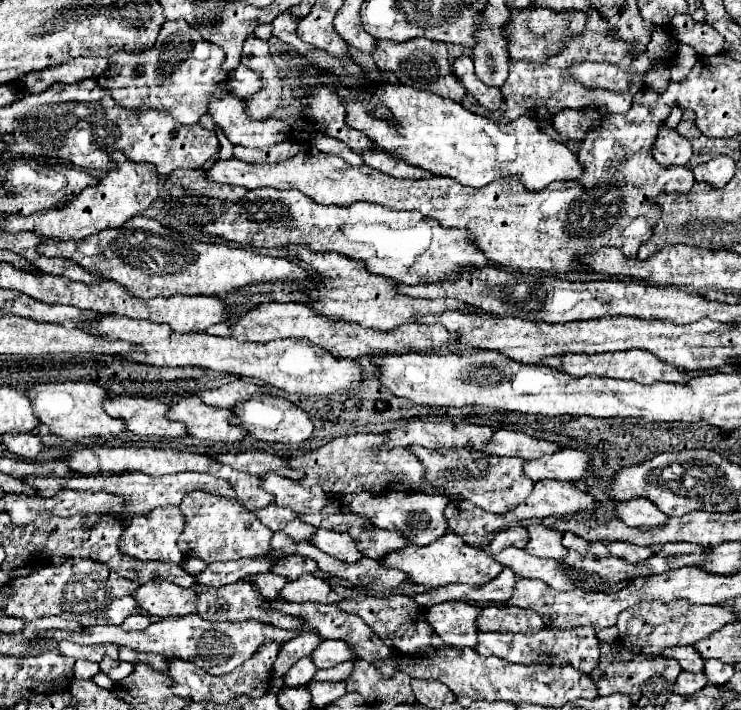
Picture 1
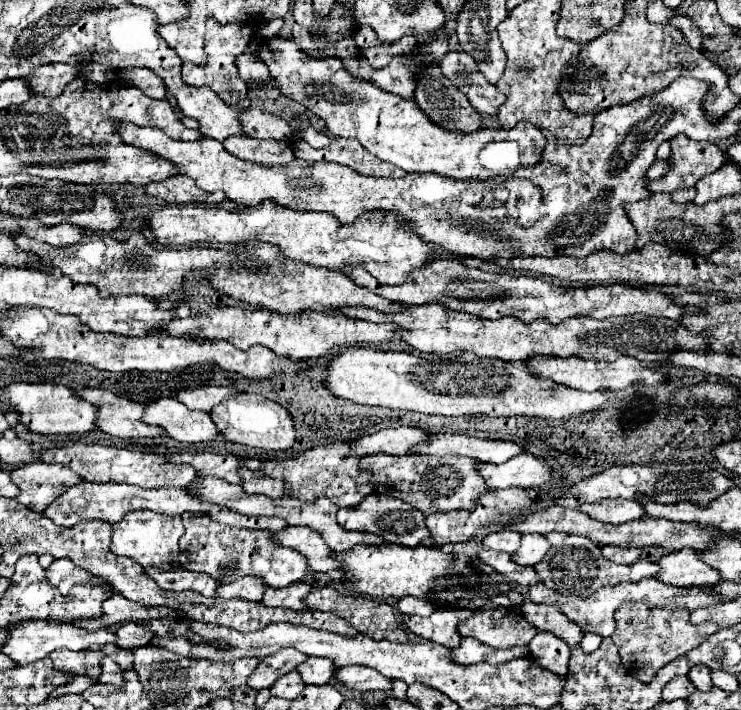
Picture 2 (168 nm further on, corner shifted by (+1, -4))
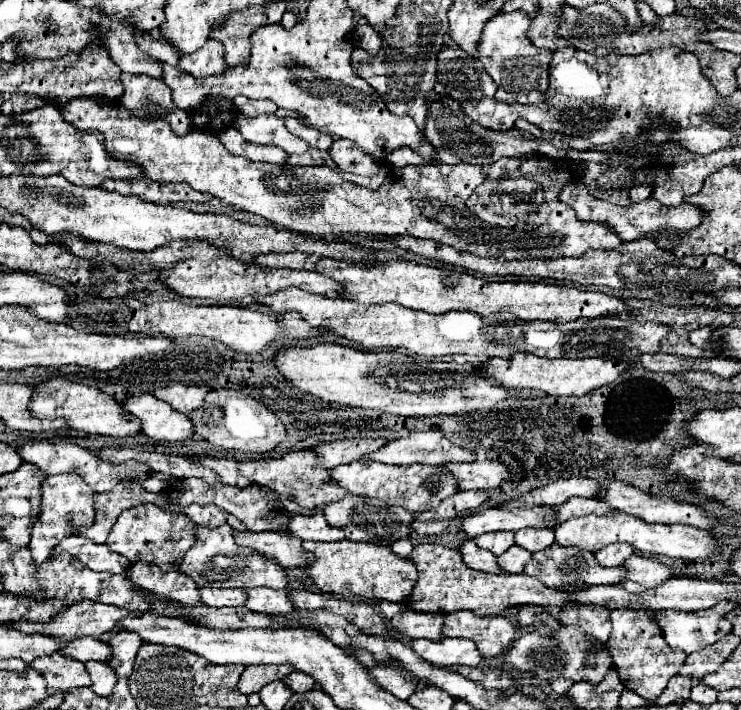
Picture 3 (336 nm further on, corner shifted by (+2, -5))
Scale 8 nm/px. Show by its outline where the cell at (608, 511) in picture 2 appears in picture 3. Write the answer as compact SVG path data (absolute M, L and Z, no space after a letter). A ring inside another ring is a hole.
M570 498L562 506L552 508L552 510L554 510L554 516L556 516L554 522L566 522L570 518L588 516L588 514L602 516L602 514L610 512L608 504L602 502L602 500L598 500L598 498Z

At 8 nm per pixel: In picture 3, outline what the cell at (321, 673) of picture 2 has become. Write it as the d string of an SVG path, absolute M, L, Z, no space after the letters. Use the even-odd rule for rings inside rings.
M292 672L290 676L284 678L286 688L290 688L292 692L308 692L314 688L314 678L302 674L302 672Z

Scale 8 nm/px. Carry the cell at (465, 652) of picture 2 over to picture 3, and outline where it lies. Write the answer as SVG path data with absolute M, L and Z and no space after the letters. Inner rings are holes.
M442 638L442 642L414 640L412 650L434 666L478 666L482 656L466 638Z

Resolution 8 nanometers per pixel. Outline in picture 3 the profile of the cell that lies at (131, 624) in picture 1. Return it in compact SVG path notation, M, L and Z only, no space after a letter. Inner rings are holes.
M122 630L110 636L108 646L112 648L112 658L108 660L108 666L116 672L116 678L128 678L132 674L132 664L134 664L140 644L142 640L134 632Z

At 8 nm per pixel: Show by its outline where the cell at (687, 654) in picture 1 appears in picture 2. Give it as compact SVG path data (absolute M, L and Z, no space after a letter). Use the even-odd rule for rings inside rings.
M695 665L695 669L691 669L691 673L687 675L691 679L691 683L699 689L699 691L709 691L713 687L711 677L709 677L709 669L705 665Z

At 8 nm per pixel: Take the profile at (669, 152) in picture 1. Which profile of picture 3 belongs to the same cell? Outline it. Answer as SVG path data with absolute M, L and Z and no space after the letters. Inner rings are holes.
M636 184L628 190L628 196L630 196L632 202L642 202L650 196L650 192L652 192L652 188L648 184Z

